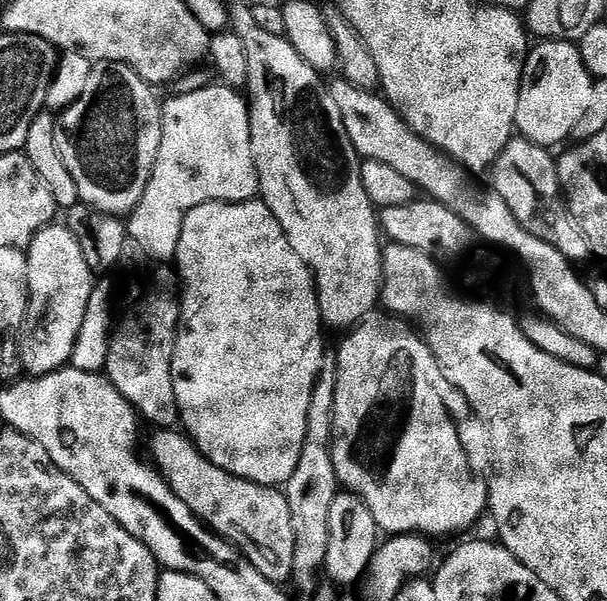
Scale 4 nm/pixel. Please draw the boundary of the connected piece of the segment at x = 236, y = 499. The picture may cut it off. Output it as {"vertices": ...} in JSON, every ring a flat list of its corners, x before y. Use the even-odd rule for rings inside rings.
{"vertices":[[161,429,156,434,149,443,152,466,160,471,179,501,183,501,213,534,234,544,267,581,288,584,295,565,295,533,291,529,291,509,287,509,284,490,276,486,264,487,219,469,180,430]]}

